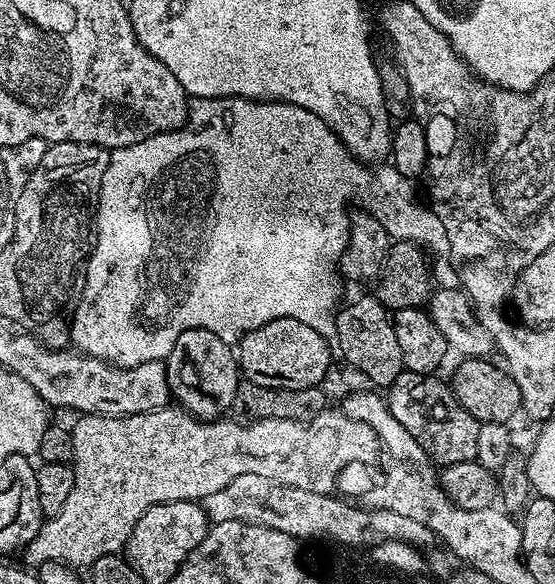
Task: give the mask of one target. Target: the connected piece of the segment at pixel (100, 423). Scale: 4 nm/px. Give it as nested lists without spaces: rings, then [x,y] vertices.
[[[165,408],[155,410],[149,414],[128,414],[124,418],[111,418],[109,414],[86,414],[77,417],[76,426],[71,427],[72,439],[74,440],[74,456],[70,463],[74,472],[74,488],[70,492],[70,497],[62,508],[62,512],[51,515],[41,526],[38,536],[29,542],[22,551],[22,557],[29,562],[27,565],[32,568],[39,568],[44,562],[64,562],[67,566],[77,568],[91,568],[94,560],[98,560],[104,554],[120,554],[128,545],[128,537],[138,524],[138,520],[146,511],[156,506],[160,502],[200,502],[210,492],[218,492],[218,488],[226,488],[230,480],[238,476],[253,474],[254,476],[266,476],[266,480],[277,482],[283,486],[293,486],[302,488],[306,492],[318,492],[319,494],[330,494],[337,489],[337,482],[344,466],[352,462],[371,463],[371,458],[378,454],[378,439],[376,434],[365,422],[359,422],[356,418],[346,416],[343,409],[336,408],[324,409],[321,414],[314,416],[309,422],[295,422],[294,420],[278,420],[277,418],[257,418],[249,421],[249,426],[243,426],[240,422],[224,422],[228,420],[201,420],[193,418],[191,414],[179,408]]]

